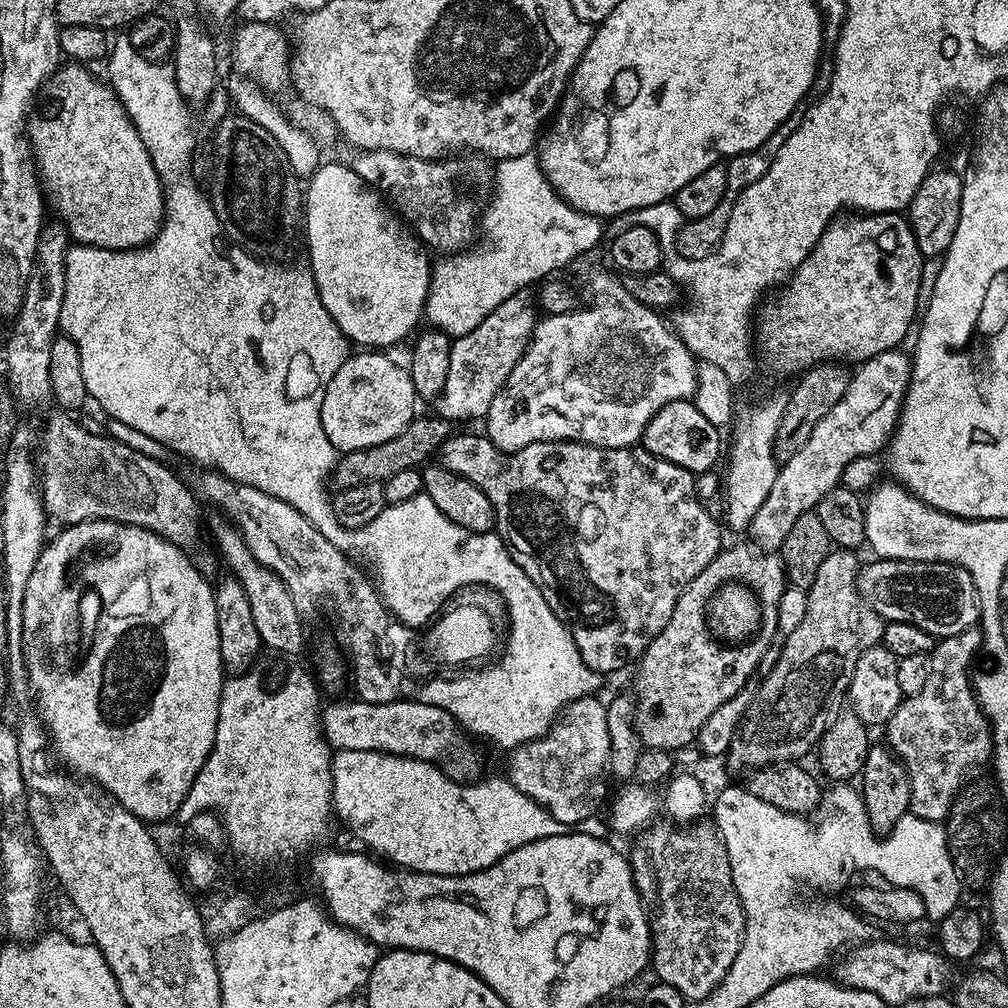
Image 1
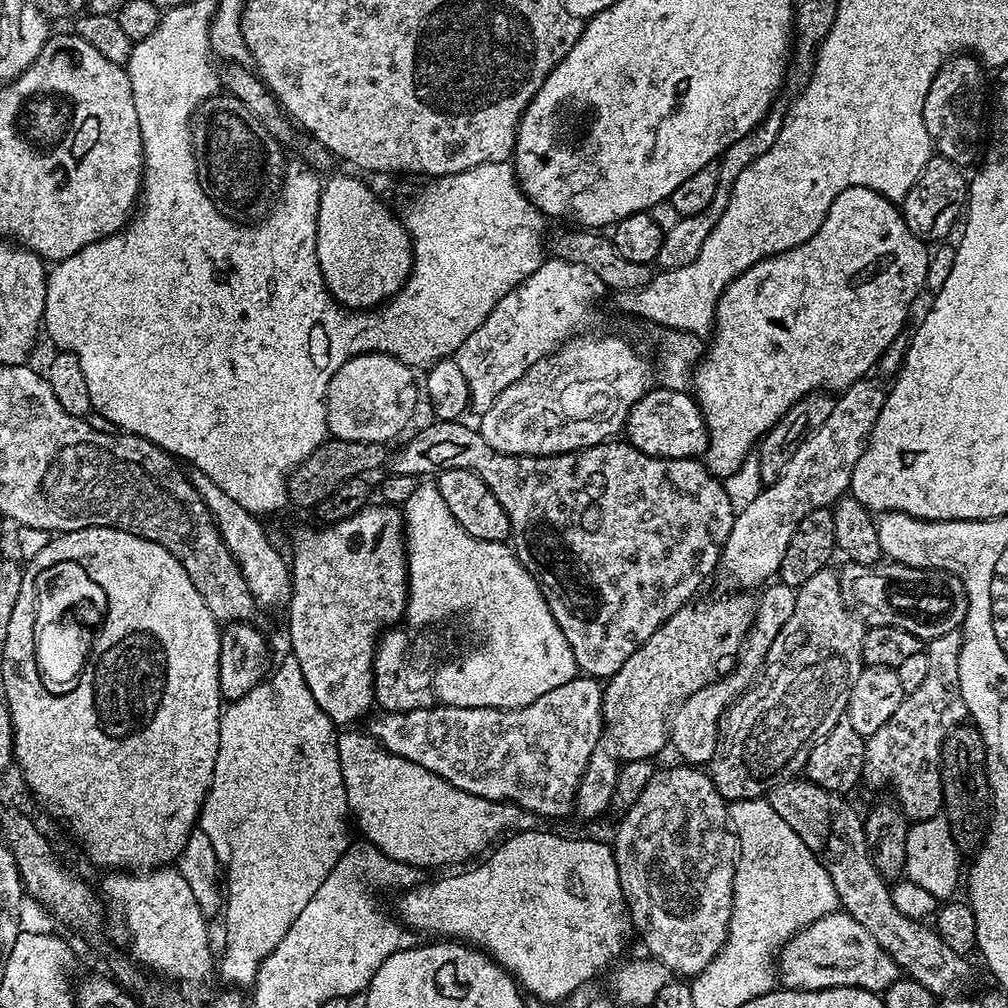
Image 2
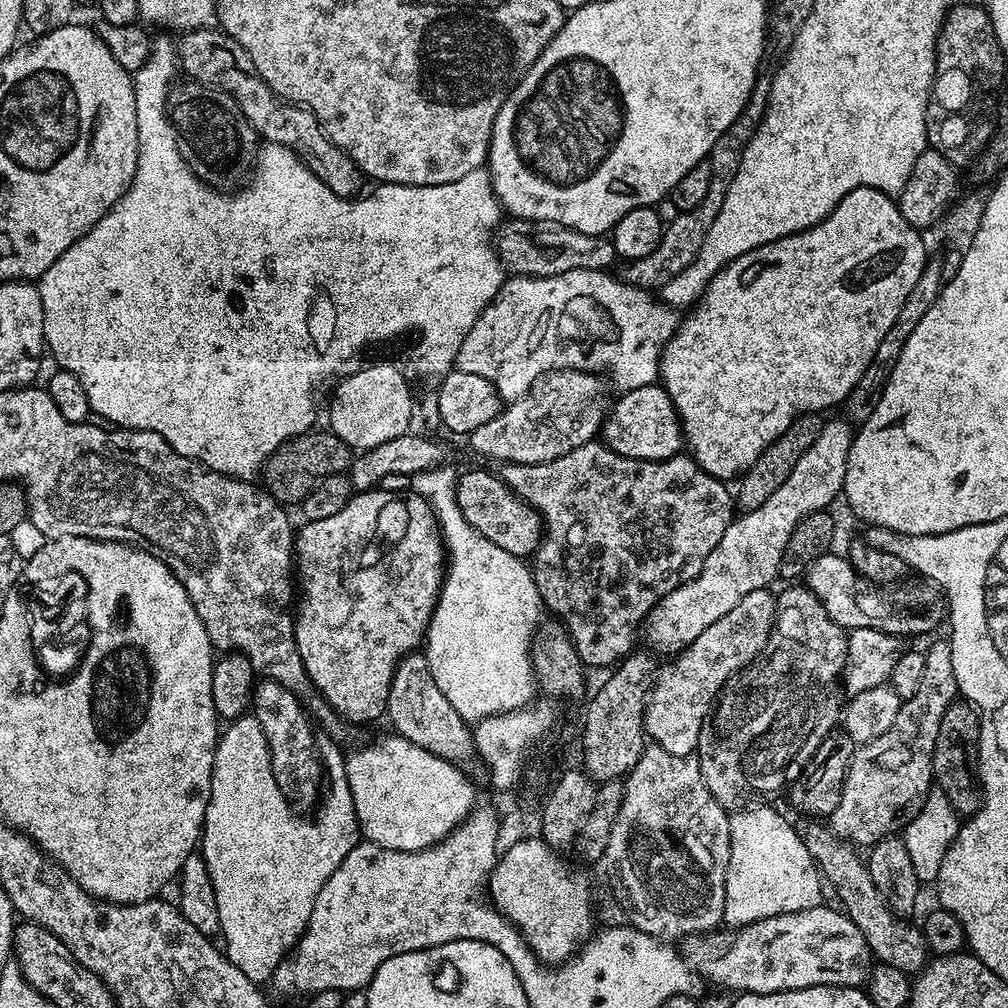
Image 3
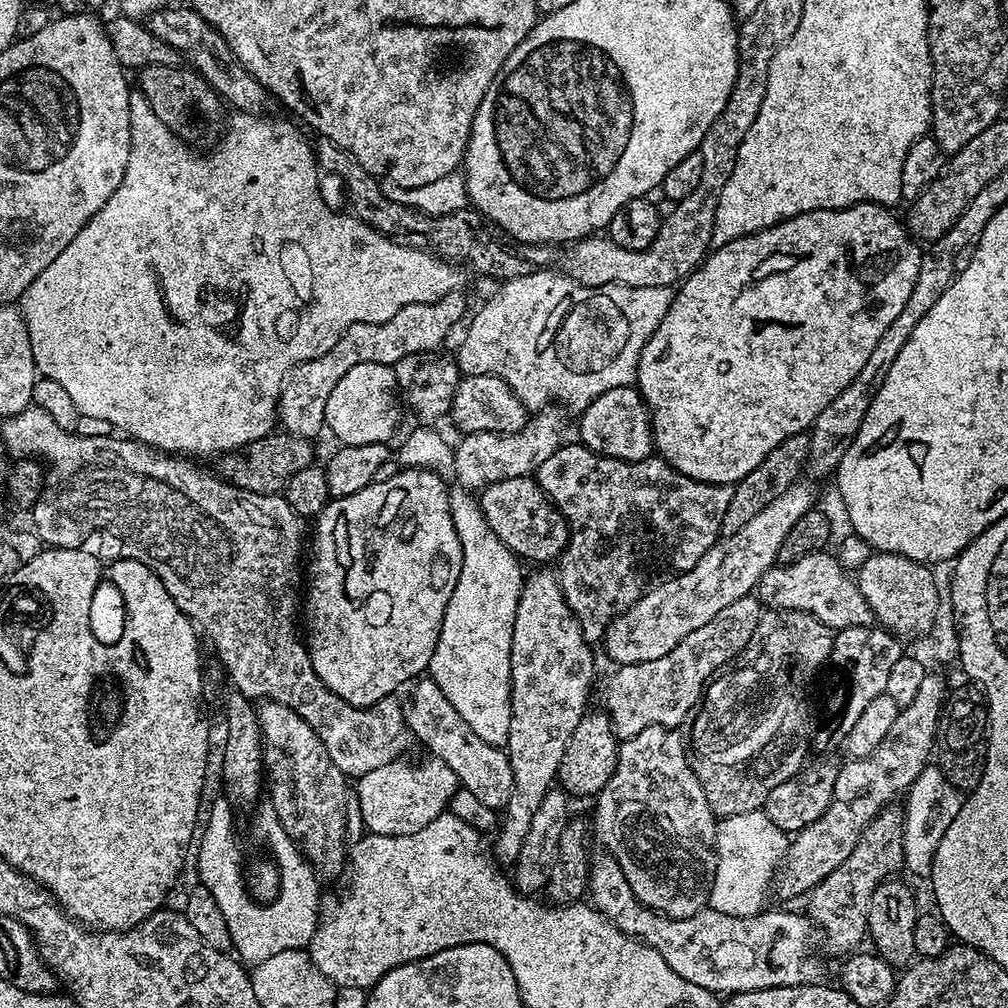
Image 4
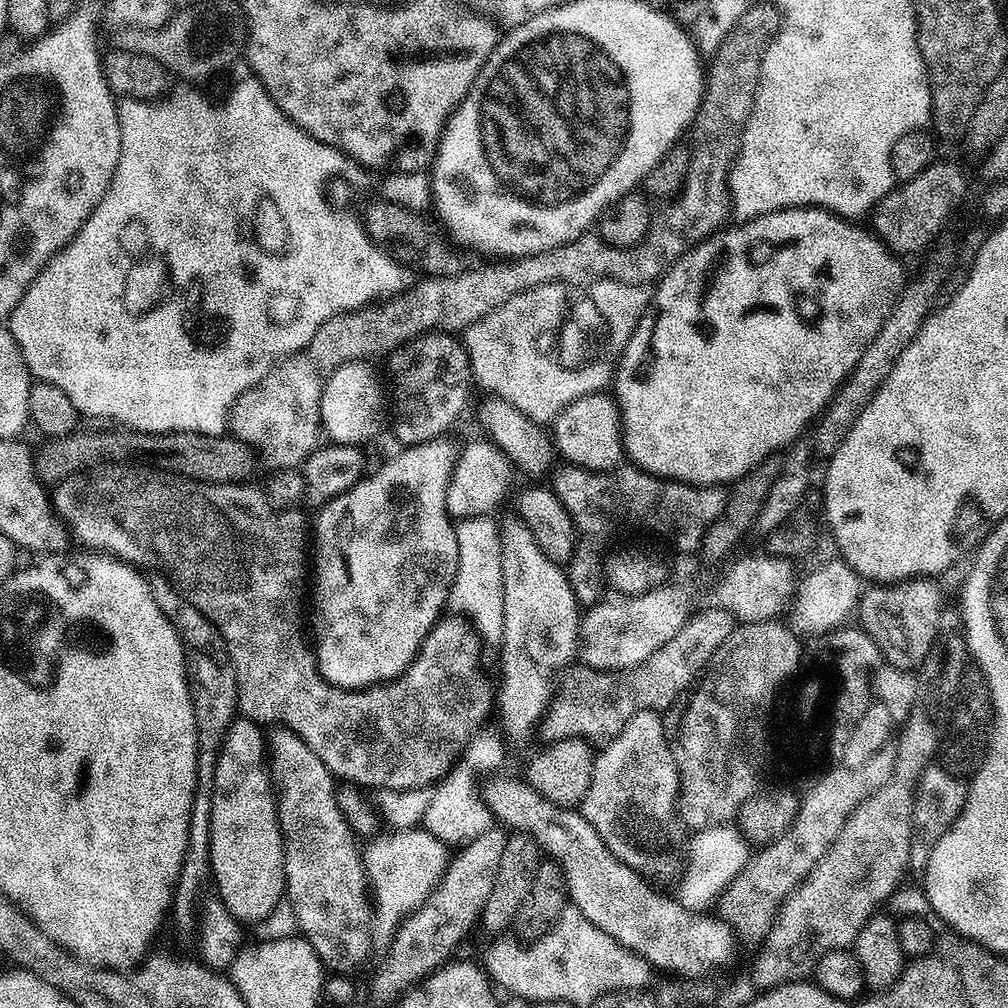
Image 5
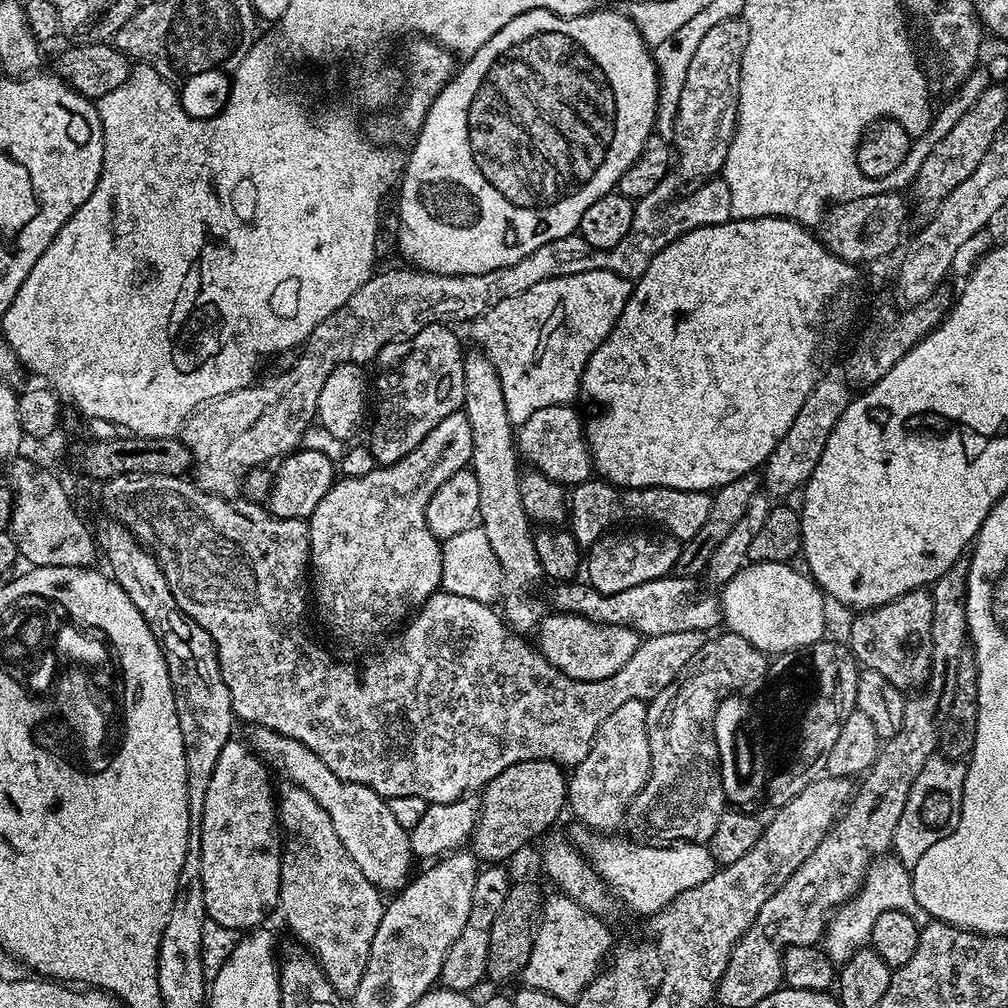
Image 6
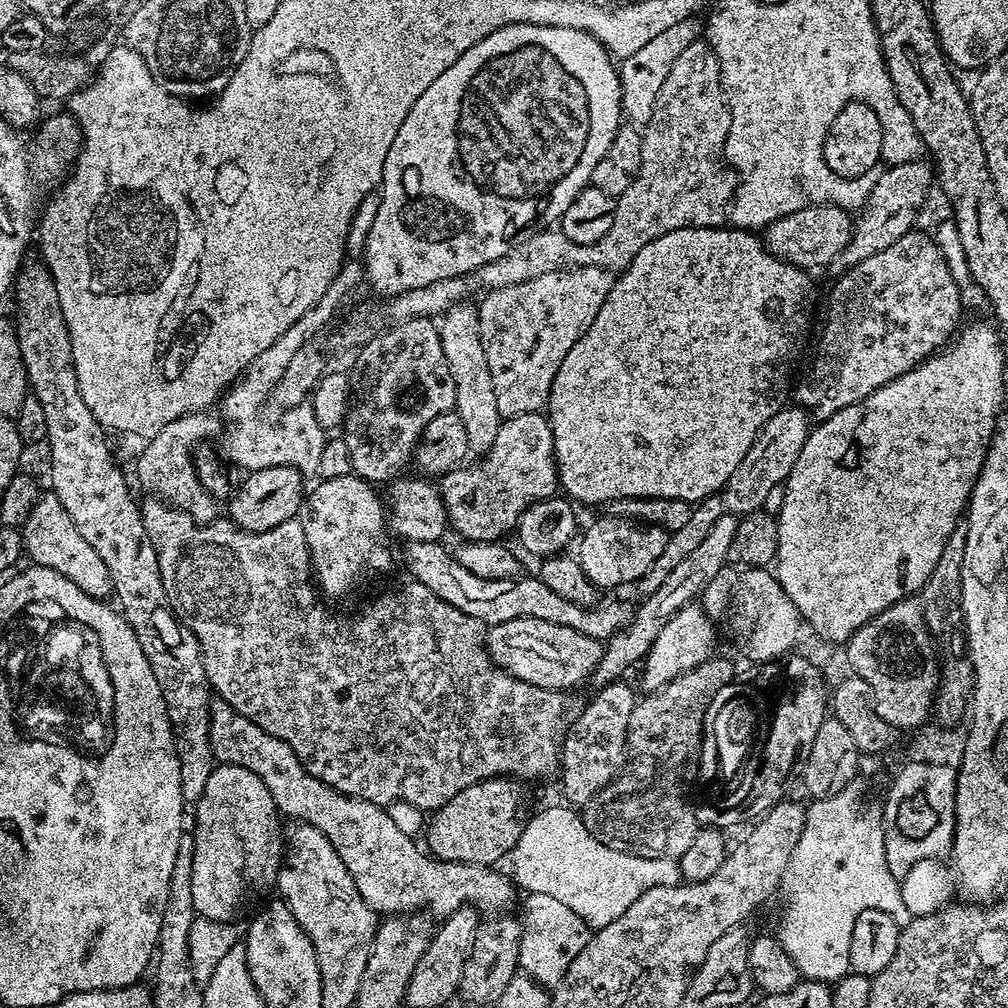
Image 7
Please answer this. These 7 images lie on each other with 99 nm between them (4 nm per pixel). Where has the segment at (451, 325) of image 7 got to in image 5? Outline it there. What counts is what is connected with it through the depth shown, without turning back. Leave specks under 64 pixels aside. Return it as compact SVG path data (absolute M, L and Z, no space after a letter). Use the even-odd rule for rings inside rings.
M509 514L504 521L502 519L499 521L498 527L502 546L504 594L502 638L498 645L501 672L500 684L498 680L498 716L500 712L501 724L499 727L509 741L524 740L535 728L537 731L538 725L543 721L553 695L557 691L558 677L577 659L582 608L570 586L567 571L561 565L552 562L542 552L542 547L538 546L526 522L520 520L515 514Z

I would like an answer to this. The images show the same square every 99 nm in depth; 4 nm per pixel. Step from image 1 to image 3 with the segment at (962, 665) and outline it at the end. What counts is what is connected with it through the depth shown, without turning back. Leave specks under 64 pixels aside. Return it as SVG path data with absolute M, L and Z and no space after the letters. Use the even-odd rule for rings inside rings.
M947 639L936 640L923 649L926 667L922 673L922 686L914 698L903 701L898 718L882 738L861 744L856 749L846 774L842 802L830 817L832 835L847 840L853 846L871 846L884 836L899 833L905 824L920 813L934 791L932 755L938 738L942 714L957 699L958 689L954 678L954 654Z

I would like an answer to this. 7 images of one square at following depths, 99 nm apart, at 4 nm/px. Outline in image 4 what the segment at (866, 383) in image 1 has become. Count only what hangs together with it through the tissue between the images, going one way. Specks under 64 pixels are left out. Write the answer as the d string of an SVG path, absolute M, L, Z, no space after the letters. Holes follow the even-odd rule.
M804 483L791 484L786 490L786 494L774 498L774 502L770 502L770 506L766 506L766 510L761 510L753 520L746 522L746 526L742 526L742 530L738 530L738 534L730 534L717 540L713 548L706 550L706 554L702 554L702 562L698 562L698 566L694 566L688 572L676 574L673 580L662 581L657 588L649 587L644 595L638 598L638 602L634 602L634 606L626 609L604 631L602 647L604 647L605 654L613 660L613 665L654 662L654 658L662 658L662 654L670 654L670 650L674 650L674 646L678 646L678 642L682 642L682 638L686 638L686 634L698 630L698 626L706 626L706 622L710 622L710 618L714 618L714 614L718 614L718 610L726 610L726 606L730 606L730 602L738 602L738 598L749 595L760 583L762 574L777 563L778 550L782 546L782 542L786 542L786 534L790 534L794 522L798 522L798 518L802 518L802 514L813 511L817 507L814 486L816 484Z

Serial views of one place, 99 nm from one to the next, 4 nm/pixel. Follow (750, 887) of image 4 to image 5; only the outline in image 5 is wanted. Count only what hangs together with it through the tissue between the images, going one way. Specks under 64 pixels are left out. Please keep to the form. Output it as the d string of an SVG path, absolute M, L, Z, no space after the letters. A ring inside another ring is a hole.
M736 826L705 828L693 836L696 837L688 848L688 856L686 852L686 867L678 880L680 889L674 892L674 896L682 906L704 910L707 904L715 905L719 901L732 879L746 867L750 859L750 845Z

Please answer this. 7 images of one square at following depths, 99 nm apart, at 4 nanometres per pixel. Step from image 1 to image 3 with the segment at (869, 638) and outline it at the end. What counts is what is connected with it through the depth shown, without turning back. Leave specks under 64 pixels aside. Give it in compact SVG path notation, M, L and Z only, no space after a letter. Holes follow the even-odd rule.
M785 588L788 589L776 596L776 621L772 623L766 646L743 672L725 684L700 735L698 750L710 752L698 754L700 772L710 776L710 780L704 780L706 786L725 810L743 810L755 805L763 801L760 800L763 796L798 779L814 750L837 727L846 703L842 677L850 641L844 637L845 629L828 617L826 606L809 588Z

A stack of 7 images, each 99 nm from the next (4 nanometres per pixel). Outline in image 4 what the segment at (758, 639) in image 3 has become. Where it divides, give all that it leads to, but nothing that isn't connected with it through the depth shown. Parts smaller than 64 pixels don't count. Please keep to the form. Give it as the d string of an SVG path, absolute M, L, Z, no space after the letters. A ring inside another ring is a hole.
M752 594L743 596L738 602L730 602L726 610L718 610L706 626L698 626L698 630L686 634L670 654L654 658L654 662L619 665L600 692L603 711L612 719L617 741L634 738L634 734L650 726L679 729L679 724L693 715L712 677L743 652L761 615L759 599Z

